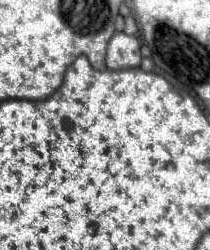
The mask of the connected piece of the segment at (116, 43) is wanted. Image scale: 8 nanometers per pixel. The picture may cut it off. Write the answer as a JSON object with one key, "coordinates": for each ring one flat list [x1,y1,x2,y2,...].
{"coordinates":[[115,33,107,47,107,67,109,69,133,69,141,65,141,45,139,39,125,33]]}

